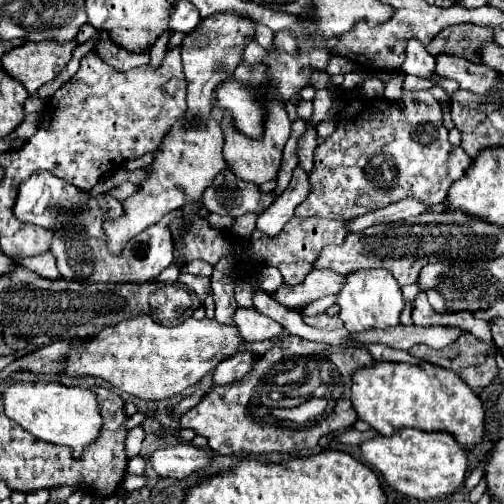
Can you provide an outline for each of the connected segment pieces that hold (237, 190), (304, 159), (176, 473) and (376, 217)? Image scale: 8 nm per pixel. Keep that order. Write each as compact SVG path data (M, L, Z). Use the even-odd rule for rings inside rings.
M228 169L222 171L208 193L204 193L204 205L210 213L240 217L250 211L264 211L274 201L274 193L260 193L260 189L252 183L244 183L236 179Z
M306 127L306 133L302 135L302 139L300 139L300 143L298 143L298 157L300 157L300 167L304 167L306 171L312 171L312 167L314 167L314 161L312 161L312 157L314 157L314 149L316 149L316 137L318 137L318 133L316 133L316 129L314 127Z
M176 445L154 451L150 463L156 469L156 473L162 477L186 479L196 471L208 467L214 457L216 455L212 455L212 451L196 449L194 445Z
M404 199L404 201L398 201L394 203L392 207L384 207L380 211L370 211L368 215L362 215L360 219L352 219L350 221L350 227L352 231L362 231L370 225L376 225L376 223L392 223L392 221L400 221L400 219L408 219L412 215L422 215L430 211L430 205L422 203L422 201L416 201L416 199Z

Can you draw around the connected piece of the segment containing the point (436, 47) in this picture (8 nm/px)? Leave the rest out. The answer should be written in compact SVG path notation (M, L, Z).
M462 23L462 25L456 25L452 29L448 27L440 35L436 35L436 39L432 39L432 43L426 47L426 51L432 57L446 53L446 55L464 57L470 63L482 63L480 61L480 49L492 41L494 41L492 29Z

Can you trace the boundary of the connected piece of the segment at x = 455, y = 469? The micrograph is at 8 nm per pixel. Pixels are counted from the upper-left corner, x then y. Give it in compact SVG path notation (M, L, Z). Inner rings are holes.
M400 429L390 437L376 435L370 441L364 441L360 445L360 455L382 473L390 487L418 501L452 495L464 483L468 471L468 453L448 433Z

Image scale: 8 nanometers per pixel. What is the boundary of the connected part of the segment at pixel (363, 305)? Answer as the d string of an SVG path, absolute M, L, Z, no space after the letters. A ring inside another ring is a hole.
M372 269L372 271L356 271L346 275L346 285L338 293L340 319L350 333L362 333L368 329L388 329L400 325L400 313L404 309L404 297L396 279L392 279L390 271Z

